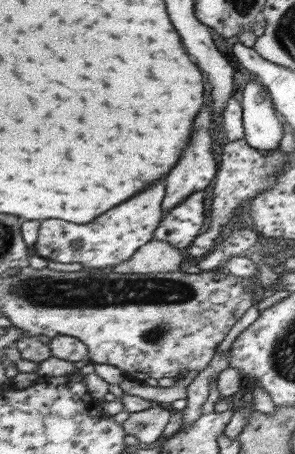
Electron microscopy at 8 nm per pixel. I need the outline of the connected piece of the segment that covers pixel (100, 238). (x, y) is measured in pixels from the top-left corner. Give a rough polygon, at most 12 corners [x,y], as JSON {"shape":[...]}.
{"shape":[[166,178],[79,226],[45,220],[36,255],[106,271],[164,216]]}

